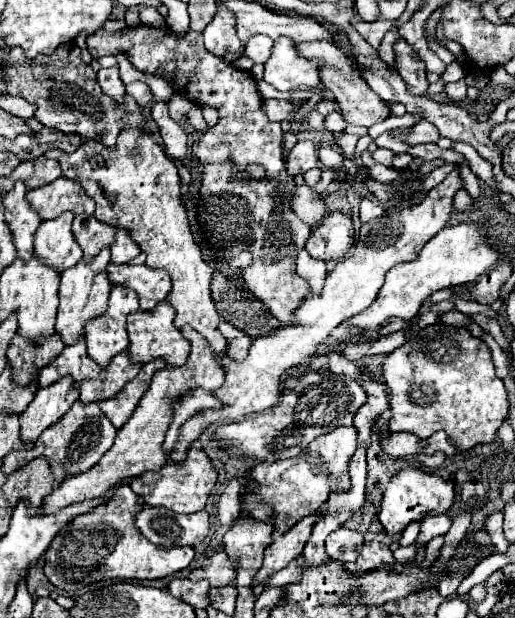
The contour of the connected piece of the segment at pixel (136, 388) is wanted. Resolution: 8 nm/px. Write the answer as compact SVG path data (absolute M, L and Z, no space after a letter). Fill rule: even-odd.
M163 360L147 362L143 366L143 370L133 380L129 380L121 392L117 392L113 398L99 402L103 414L113 422L115 428L121 428L127 422L131 410L135 410L135 406L141 400L141 396L145 394L145 390L149 390L149 382L153 378L153 372L159 370L161 366L165 366Z

